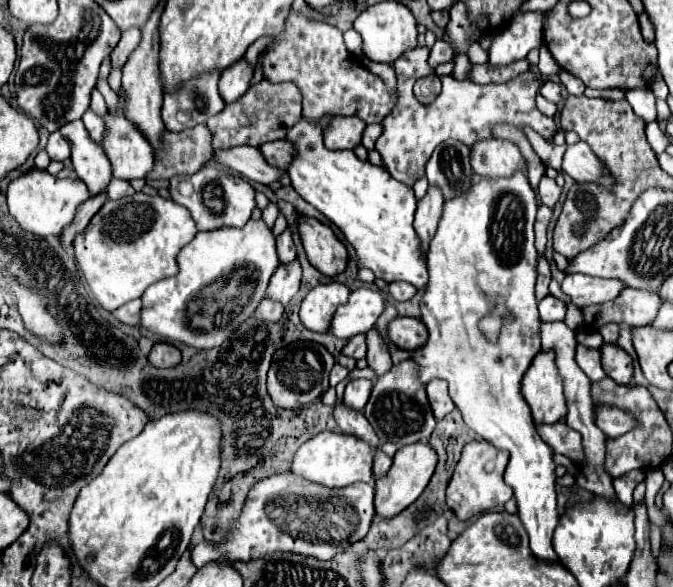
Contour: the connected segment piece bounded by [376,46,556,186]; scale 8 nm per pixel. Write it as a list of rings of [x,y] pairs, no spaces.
[[[416,46],[410,52],[404,52],[394,62],[396,78],[398,78],[398,106],[384,118],[384,132],[376,140],[376,150],[382,156],[382,162],[392,178],[414,186],[418,178],[424,176],[424,166],[432,154],[432,150],[444,142],[446,138],[460,140],[466,146],[472,146],[478,140],[492,138],[490,128],[496,122],[510,122],[514,126],[528,124],[548,142],[552,142],[552,134],[556,134],[556,124],[550,116],[542,114],[536,108],[536,94],[540,90],[540,82],[536,80],[534,72],[524,72],[504,84],[474,84],[470,80],[454,80],[452,76],[440,76],[442,80],[442,94],[428,106],[422,106],[414,92],[414,80],[426,74],[434,74],[434,68],[428,66],[428,48]]]

